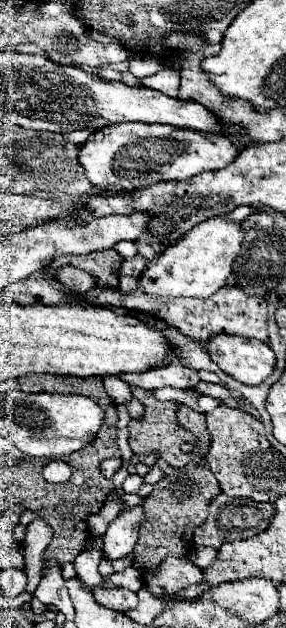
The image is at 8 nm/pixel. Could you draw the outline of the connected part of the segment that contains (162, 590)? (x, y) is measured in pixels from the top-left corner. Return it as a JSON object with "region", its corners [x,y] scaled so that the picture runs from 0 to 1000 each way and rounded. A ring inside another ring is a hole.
{"region":[[[587,887],[552,912],[510,912],[510,938],[545,951],[594,951],[629,944],[650,932],[706,928],[706,906],[692,906],[657,887]]]}

